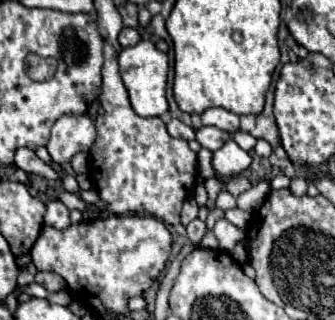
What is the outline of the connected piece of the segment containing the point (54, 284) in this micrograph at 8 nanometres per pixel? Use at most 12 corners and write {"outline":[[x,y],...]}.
{"outline":[[38,272],[36,282],[48,292],[66,286],[64,278],[54,272]]}

